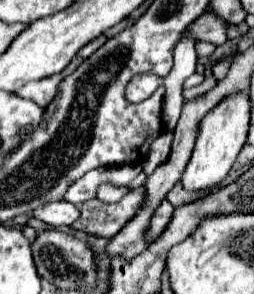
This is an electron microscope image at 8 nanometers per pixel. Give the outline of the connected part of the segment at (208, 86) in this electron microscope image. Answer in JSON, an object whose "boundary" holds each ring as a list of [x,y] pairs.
{"boundary":[[[208,76],[202,84],[198,84],[198,86],[190,88],[190,90],[184,90],[184,98],[186,98],[186,100],[190,100],[190,98],[194,98],[194,96],[200,96],[200,94],[204,94],[204,92],[212,90],[212,86],[214,86],[214,84],[216,84],[216,78],[214,78],[214,76]]]}

